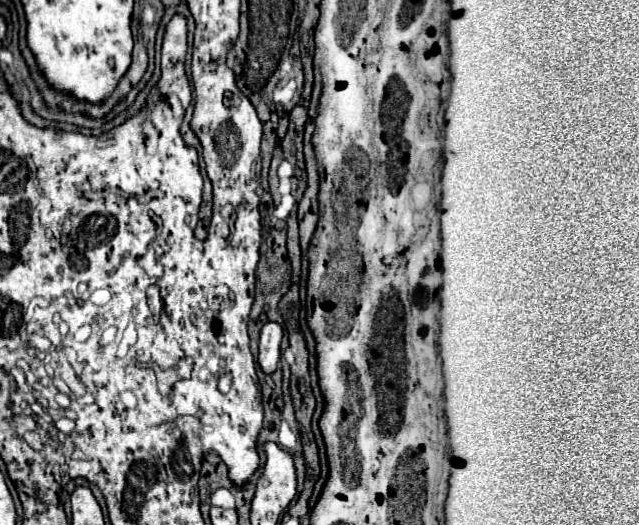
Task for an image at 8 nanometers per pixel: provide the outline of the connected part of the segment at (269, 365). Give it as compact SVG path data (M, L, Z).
M277 323L263 325L259 339L259 367L267 375L271 375L279 365L281 337L283 337L283 329Z

